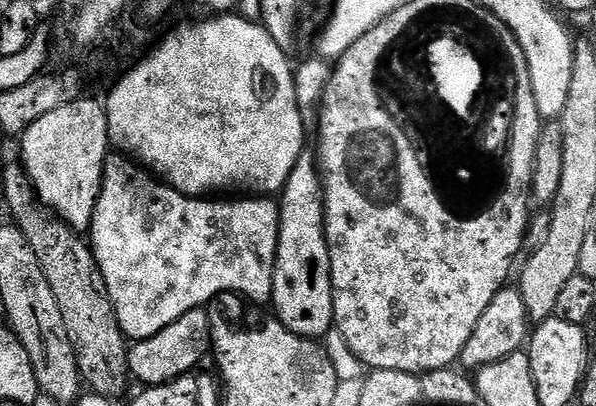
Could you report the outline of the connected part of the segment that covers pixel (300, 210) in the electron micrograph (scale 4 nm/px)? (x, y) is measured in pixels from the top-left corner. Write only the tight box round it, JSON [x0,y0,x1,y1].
[273,153,335,340]

